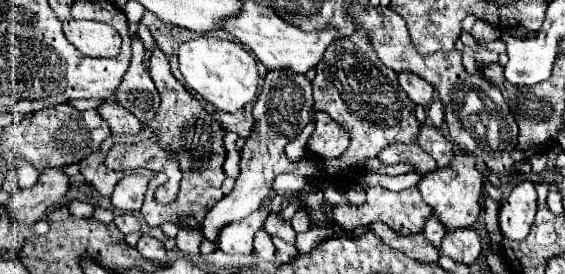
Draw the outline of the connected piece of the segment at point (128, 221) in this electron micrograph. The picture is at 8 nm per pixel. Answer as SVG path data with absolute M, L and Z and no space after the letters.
M125 212L125 214L117 214L113 222L115 222L115 226L117 226L117 228L119 228L123 234L141 232L141 226L139 226L139 222L137 222L135 214L131 214L131 212Z

